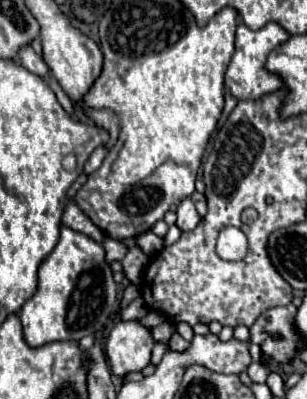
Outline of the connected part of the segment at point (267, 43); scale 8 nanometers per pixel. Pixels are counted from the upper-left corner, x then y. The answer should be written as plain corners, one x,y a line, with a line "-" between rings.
267,23
259,31
253,31
253,29
245,27
245,25
237,27
235,53
233,53
233,59
231,59
227,75
225,75
225,85
229,87
233,97
237,97
237,99
261,99
263,95
267,95
271,91
277,91
283,85
279,75
265,69
265,61
267,61
267,55
277,45
285,43
289,37
291,35
279,23

